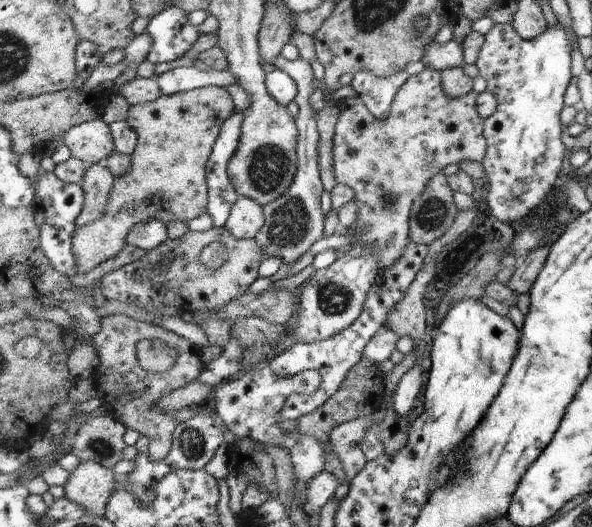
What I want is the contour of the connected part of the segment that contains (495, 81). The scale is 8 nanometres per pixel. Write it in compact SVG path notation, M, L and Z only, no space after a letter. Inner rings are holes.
M495 23L485 35L485 42L476 61L479 75L487 82L487 91L497 98L497 110L485 119L485 135L488 148L482 160L483 170L489 182L487 202L489 212L498 221L516 226L525 218L539 210L539 204L545 200L553 188L557 174L563 164L565 146L561 142L561 120L559 112L563 108L563 94L571 82L571 38L567 30L559 23L549 28L534 41L523 40L512 23Z

